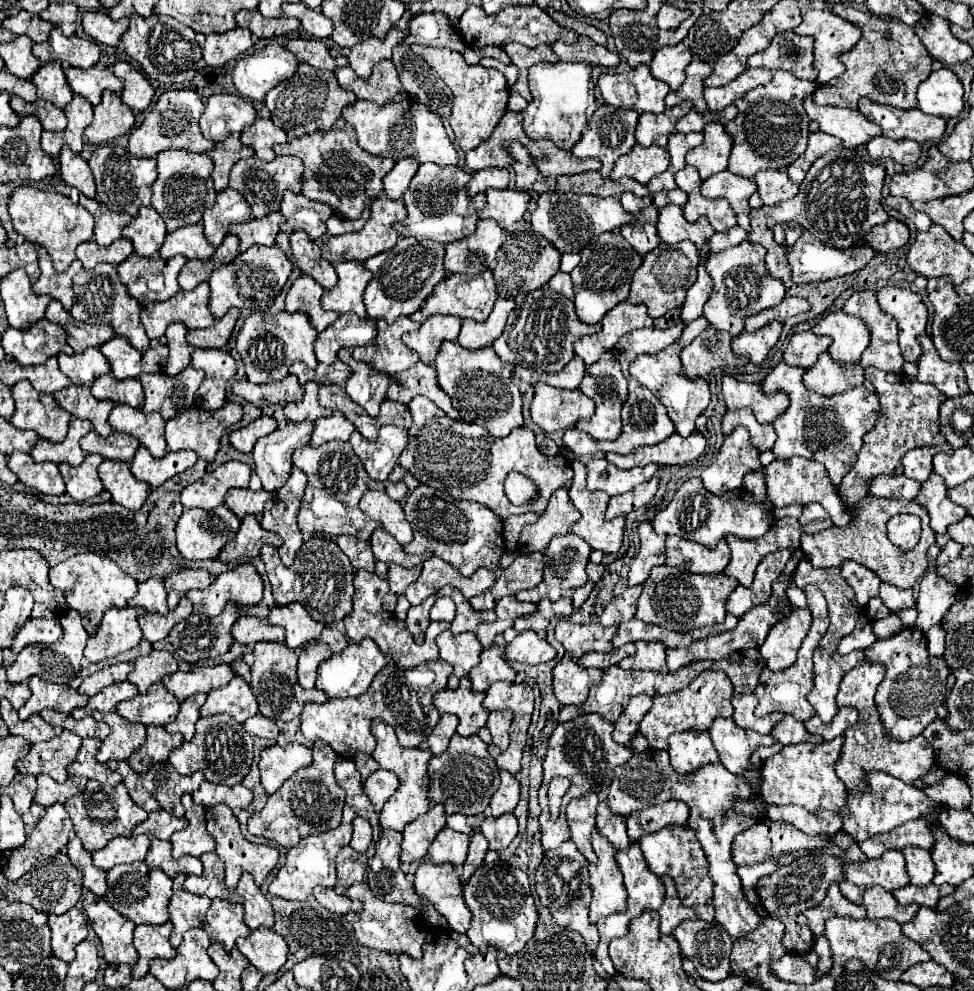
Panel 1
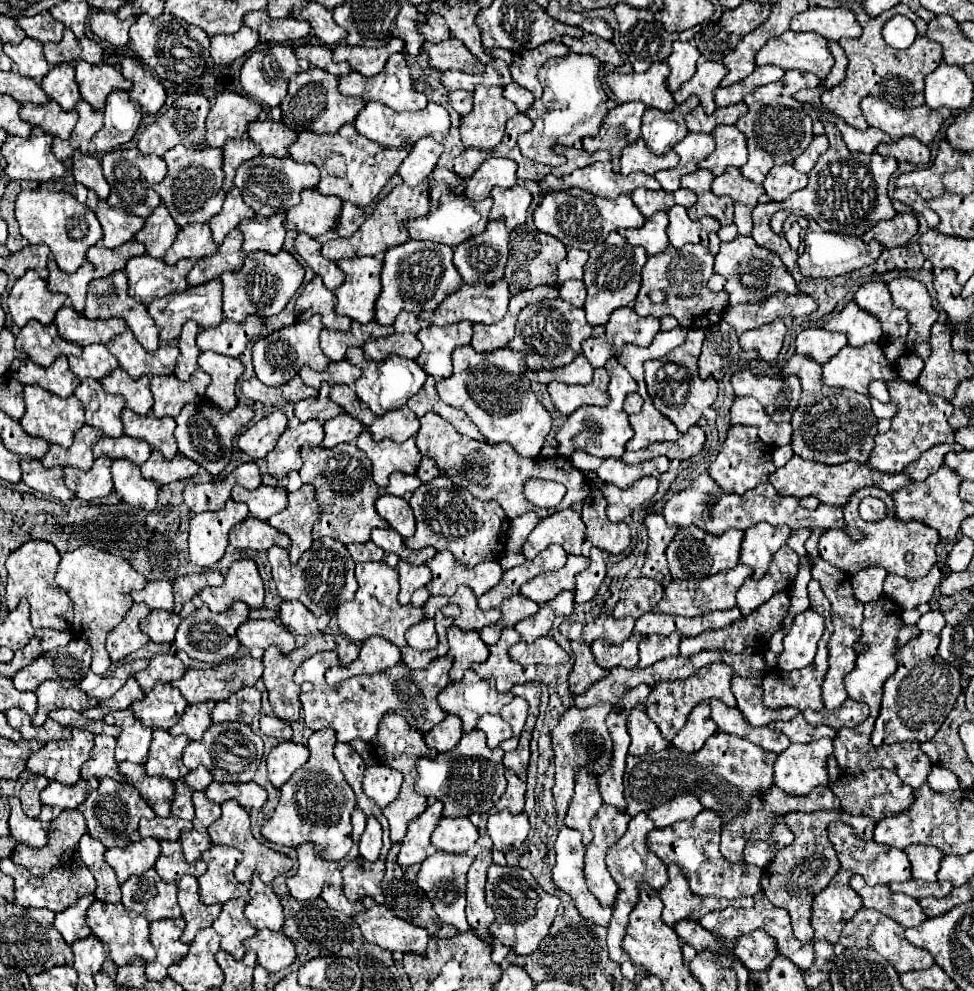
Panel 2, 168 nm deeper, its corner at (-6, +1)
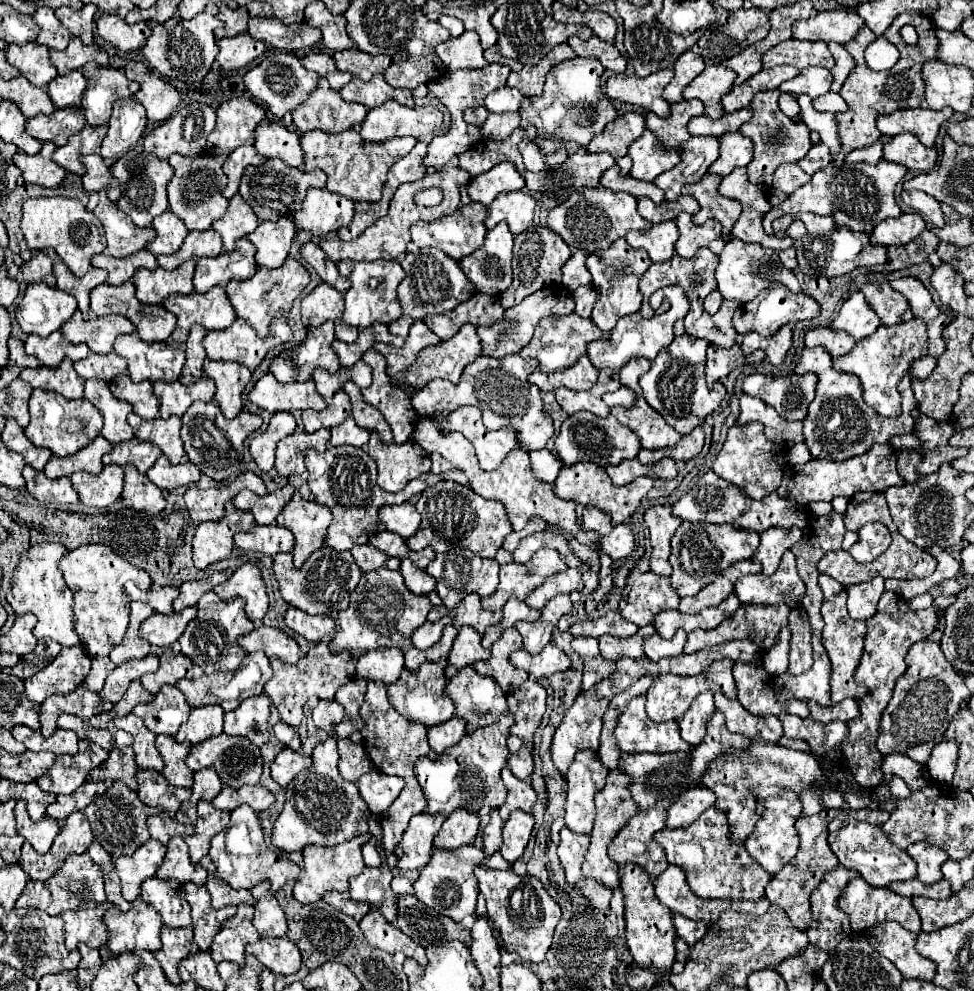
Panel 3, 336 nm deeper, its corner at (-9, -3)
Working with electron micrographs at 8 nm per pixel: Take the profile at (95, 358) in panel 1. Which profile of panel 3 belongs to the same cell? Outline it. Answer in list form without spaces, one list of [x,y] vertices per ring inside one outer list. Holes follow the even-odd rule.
[[[114,351],[108,355],[98,355],[98,353],[90,353],[86,359],[80,359],[74,363],[74,369],[80,377],[84,379],[100,379],[100,381],[110,381],[116,375],[126,373],[126,361],[116,355]]]

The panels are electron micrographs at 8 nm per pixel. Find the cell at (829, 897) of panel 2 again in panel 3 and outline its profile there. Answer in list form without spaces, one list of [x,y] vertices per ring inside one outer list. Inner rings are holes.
[[[838,865],[834,871],[830,871],[824,881],[812,891],[810,903],[814,921],[806,929],[810,945],[818,945],[822,951],[830,951],[838,945],[838,941],[852,935],[850,929],[850,917],[838,909],[838,901],[844,893],[844,887],[850,879],[854,879],[858,873]]]

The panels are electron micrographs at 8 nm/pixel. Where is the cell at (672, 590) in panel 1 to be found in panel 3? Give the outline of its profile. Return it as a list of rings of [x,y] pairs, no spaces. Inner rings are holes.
[[[750,559],[740,561],[738,565],[732,565],[730,569],[726,569],[726,573],[720,573],[714,583],[706,585],[706,589],[696,593],[694,597],[680,599],[678,611],[680,613],[698,613],[706,607],[718,607],[734,591],[734,585],[736,585],[738,577],[750,575],[750,573],[760,573],[760,571],[762,571],[762,565],[758,565]]]

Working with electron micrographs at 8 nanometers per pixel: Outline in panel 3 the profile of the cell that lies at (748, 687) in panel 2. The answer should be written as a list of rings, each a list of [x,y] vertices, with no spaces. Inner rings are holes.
[[[734,663],[734,681],[738,687],[738,701],[746,711],[758,717],[770,717],[770,715],[796,715],[796,717],[808,717],[806,701],[784,701],[778,703],[774,699],[774,679],[764,671],[760,663]]]

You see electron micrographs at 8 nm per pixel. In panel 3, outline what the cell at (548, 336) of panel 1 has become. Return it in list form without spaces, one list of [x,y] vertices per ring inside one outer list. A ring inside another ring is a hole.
[[[576,313],[564,315],[564,317],[546,317],[536,325],[532,341],[520,351],[524,359],[538,359],[538,369],[544,373],[552,371],[564,371],[572,367],[582,355],[586,355],[586,345],[596,339],[604,339],[606,333],[600,331],[590,319],[582,319]]]

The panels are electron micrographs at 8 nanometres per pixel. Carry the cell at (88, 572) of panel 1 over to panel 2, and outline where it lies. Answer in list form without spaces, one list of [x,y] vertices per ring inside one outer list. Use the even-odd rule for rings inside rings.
[[[83,545],[75,551],[63,553],[59,569],[55,573],[55,583],[65,587],[75,605],[75,635],[89,641],[93,649],[91,671],[97,675],[105,675],[111,667],[111,659],[105,651],[105,637],[119,621],[125,617],[127,609],[131,609],[133,599],[129,595],[131,589],[143,589],[145,577],[139,575],[123,557],[111,555],[103,549],[95,549],[91,545]]]

